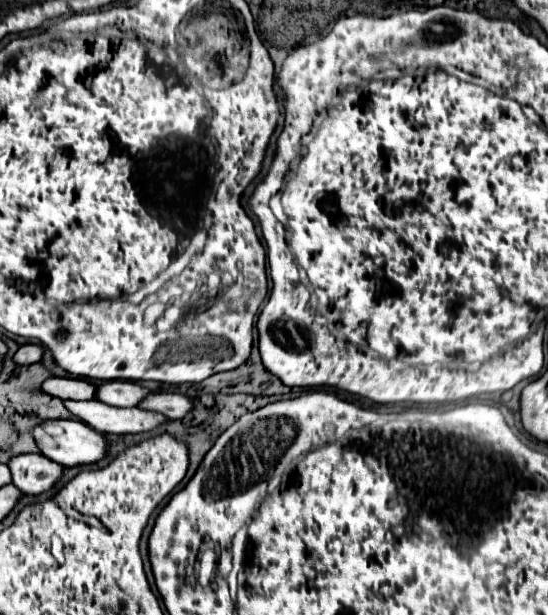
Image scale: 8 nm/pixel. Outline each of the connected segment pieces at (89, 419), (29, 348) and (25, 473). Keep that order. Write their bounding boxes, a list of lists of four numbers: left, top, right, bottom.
[[63,400,167,434],[13,344,43,364],[7,454,63,494]]

